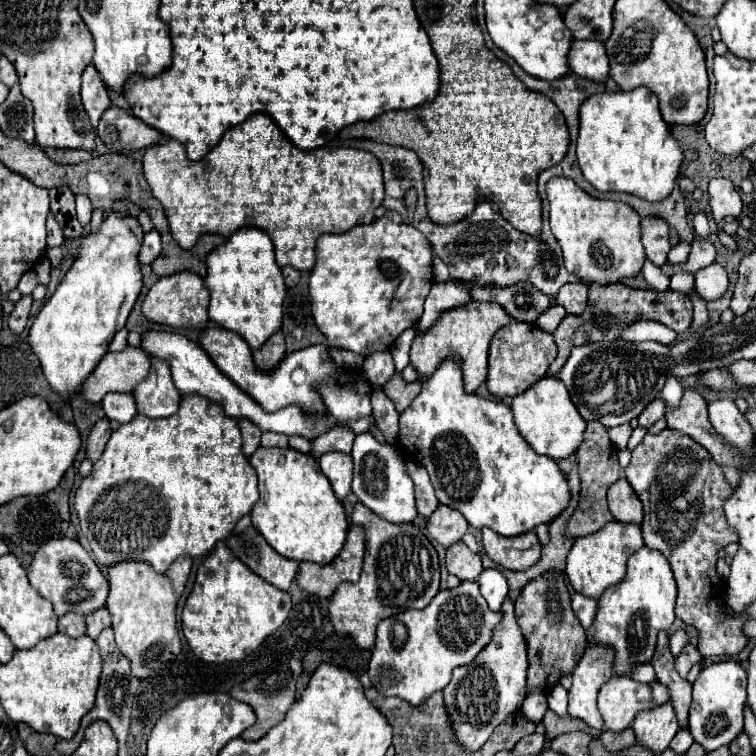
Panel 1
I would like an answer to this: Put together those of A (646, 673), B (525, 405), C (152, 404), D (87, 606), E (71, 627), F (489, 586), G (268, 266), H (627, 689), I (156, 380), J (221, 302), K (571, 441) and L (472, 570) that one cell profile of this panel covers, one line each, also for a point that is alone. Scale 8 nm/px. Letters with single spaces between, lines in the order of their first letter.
A
B K
C I
D
E
F
G J
H
L

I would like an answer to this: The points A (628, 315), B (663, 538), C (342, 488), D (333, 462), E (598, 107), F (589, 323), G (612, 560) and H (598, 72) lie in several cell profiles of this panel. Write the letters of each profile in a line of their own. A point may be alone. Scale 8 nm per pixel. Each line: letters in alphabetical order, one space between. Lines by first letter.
A F
B
C D
E
G
H

